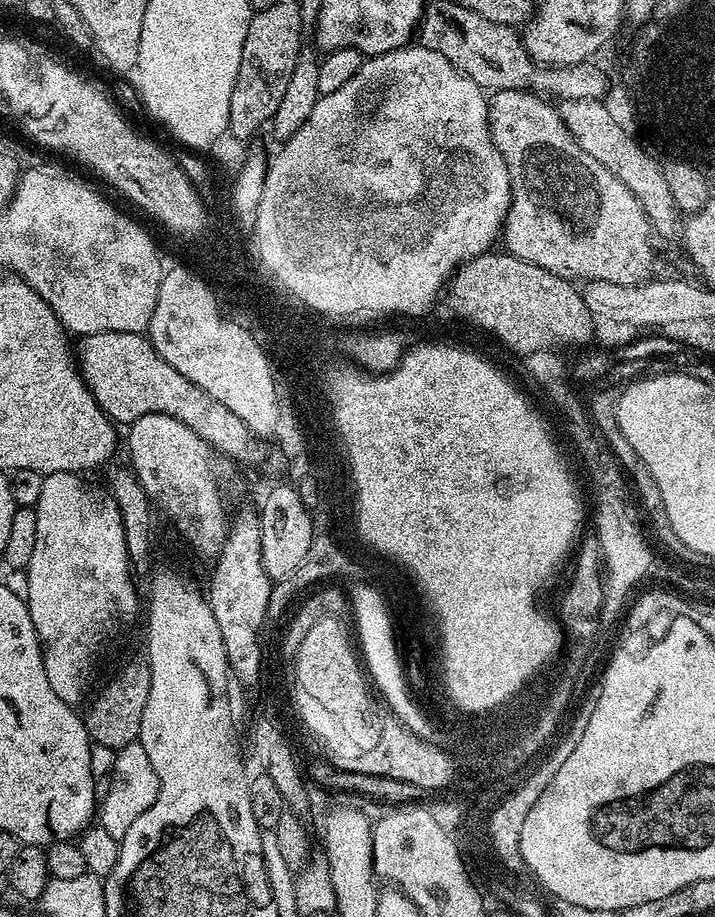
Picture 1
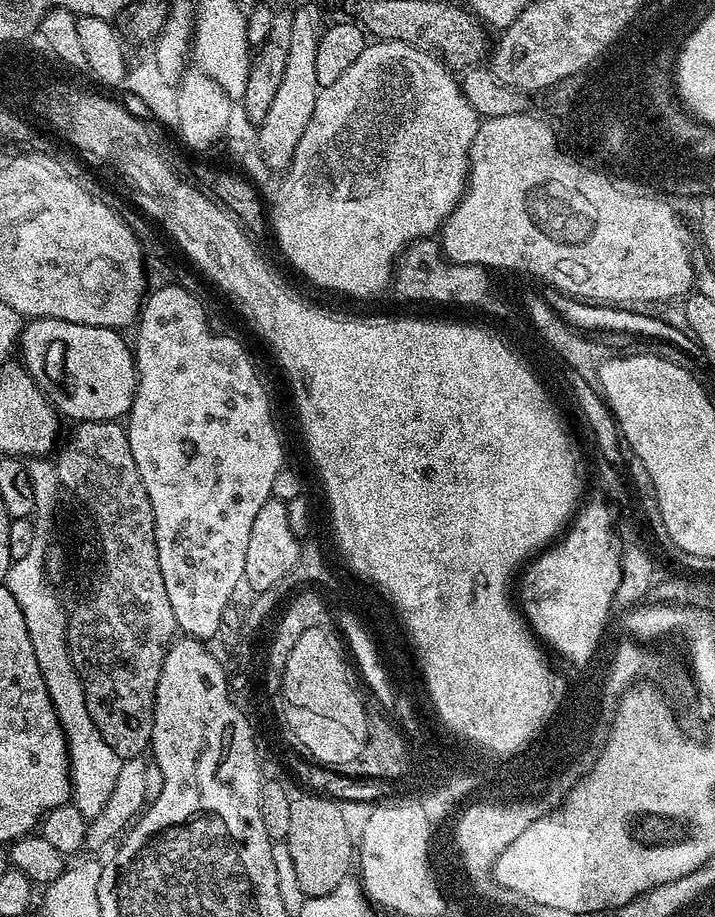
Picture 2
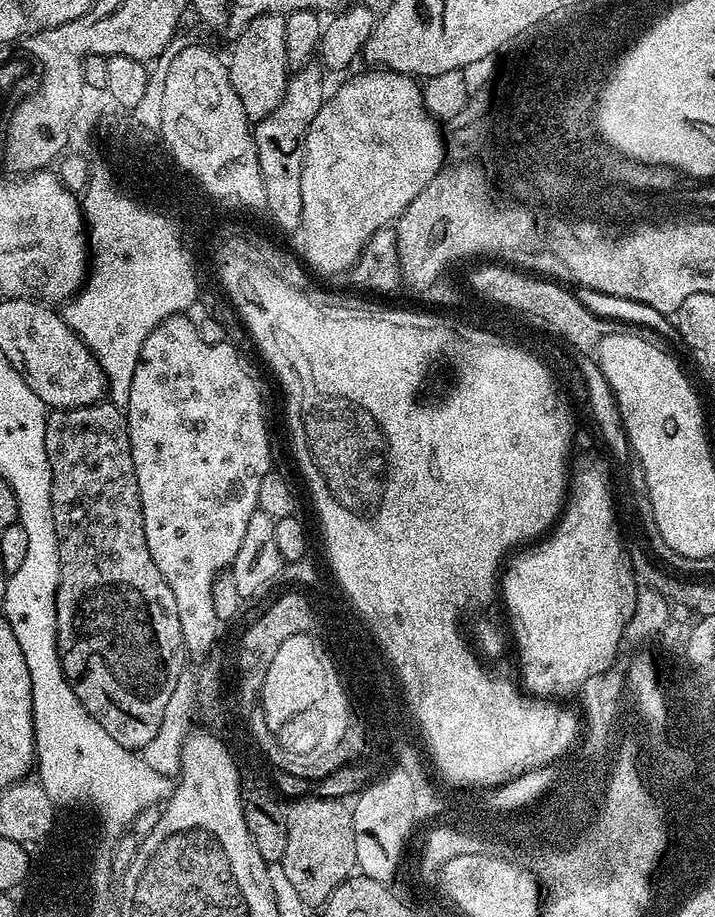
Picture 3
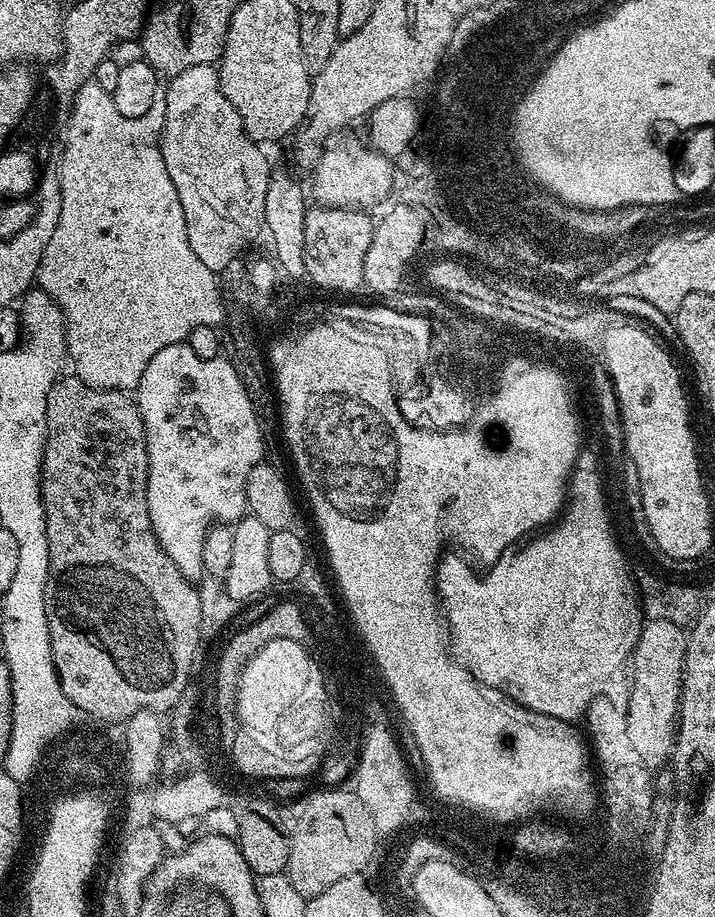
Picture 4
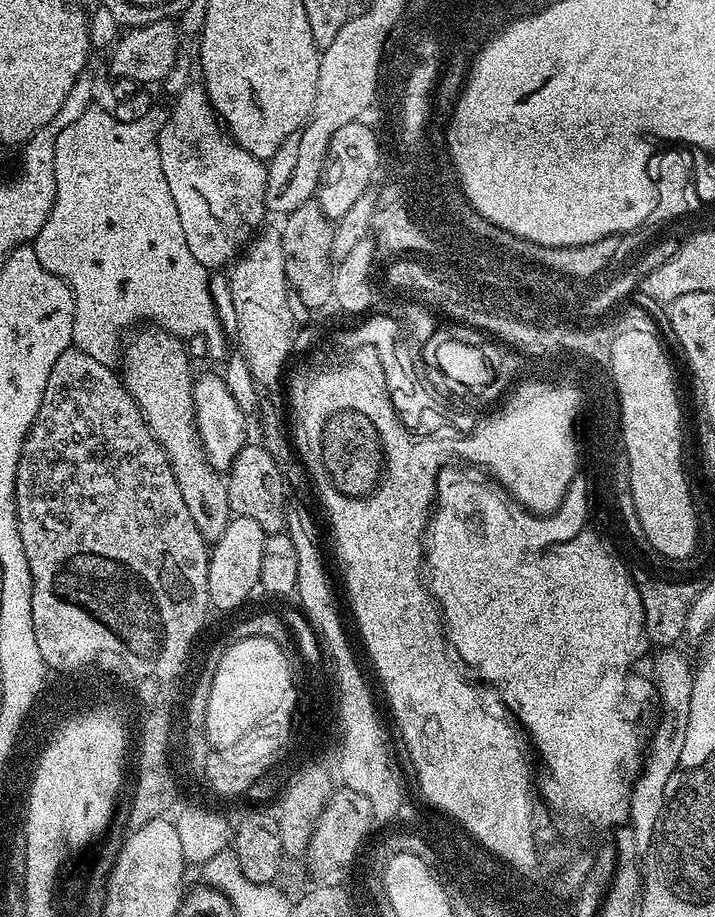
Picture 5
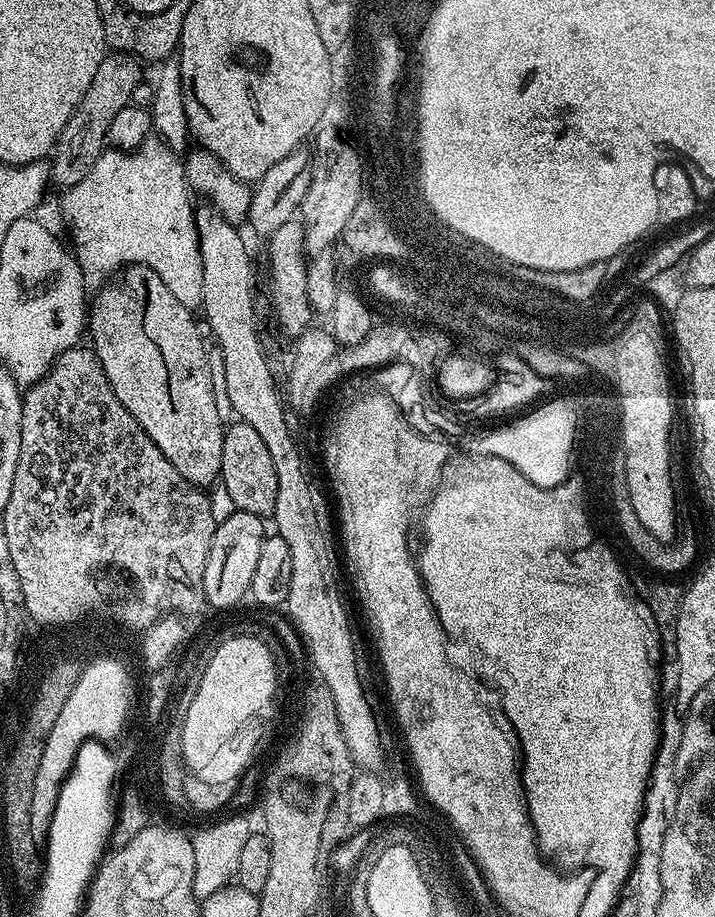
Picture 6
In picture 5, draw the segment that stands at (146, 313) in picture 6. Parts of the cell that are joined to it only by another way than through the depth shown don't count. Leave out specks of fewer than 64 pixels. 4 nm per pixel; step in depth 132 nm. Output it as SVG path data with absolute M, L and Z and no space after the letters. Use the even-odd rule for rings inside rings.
M155 326L141 327L131 336L122 348L124 385L140 407L151 439L155 443L157 440L160 443L157 445L168 455L168 465L172 467L178 490L182 490L182 502L186 502L186 510L190 510L190 518L194 518L194 526L198 526L204 540L214 542L222 538L226 526L232 521L233 512L228 497L228 481L208 461L196 429L192 397L194 371L184 349L185 341Z

